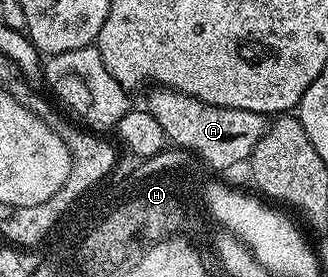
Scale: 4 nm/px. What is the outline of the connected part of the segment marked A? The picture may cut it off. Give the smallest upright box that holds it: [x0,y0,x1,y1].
[149,86,269,171]

